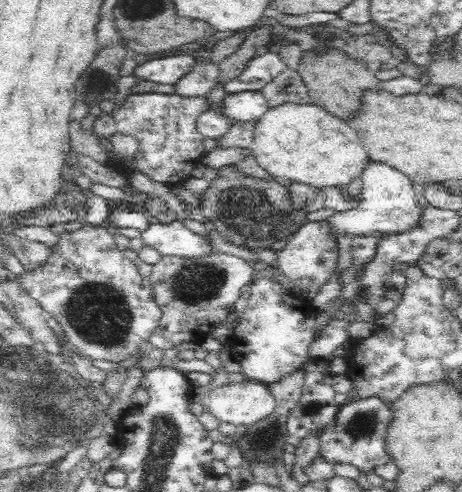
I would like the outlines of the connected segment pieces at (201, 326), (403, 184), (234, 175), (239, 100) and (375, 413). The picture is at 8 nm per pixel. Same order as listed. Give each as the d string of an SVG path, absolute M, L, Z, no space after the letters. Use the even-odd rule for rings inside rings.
M211 252L206 256L188 258L164 256L149 276L153 303L161 312L158 326L148 336L148 344L162 352L184 346L184 331L192 332L191 346L204 342L212 330L220 328L238 300L241 288L248 284L252 268L232 255Z
M370 161L360 178L363 183L358 205L345 212L332 213L321 221L322 227L326 229L326 236L322 238L322 241L328 245L337 246L332 255L338 254L338 242L346 238L354 241L356 238L371 236L373 232L384 235L400 234L412 228L423 211L417 206L418 197L415 192L418 188L416 185L410 182L402 171L388 163Z
M226 165L219 169L218 178L214 179L210 188L202 193L202 214L211 221L211 228L217 231L225 242L244 247L251 251L271 249L274 238L288 238L306 221L306 215L292 211L286 203L285 188L272 178L260 179L244 176L235 165Z
M245 90L226 93L218 112L234 122L257 121L267 111L266 99L261 91Z
M351 398L340 406L334 426L328 426L317 436L319 459L330 466L350 464L358 470L359 476L368 476L375 466L388 463L383 449L383 438L392 413L386 406L377 398L366 398L366 400Z

